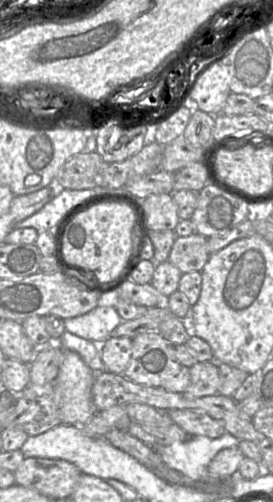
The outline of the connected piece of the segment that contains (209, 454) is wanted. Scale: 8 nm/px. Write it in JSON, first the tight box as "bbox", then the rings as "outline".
{"bbox":[153,432,240,483],"outline":[[[229,432],[219,438],[192,436],[184,442],[174,442],[164,448],[153,448],[171,469],[188,479],[206,483],[209,480],[208,466],[223,449],[237,447],[240,440]]]}

